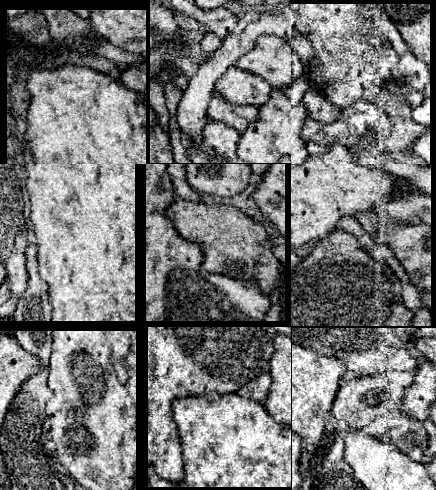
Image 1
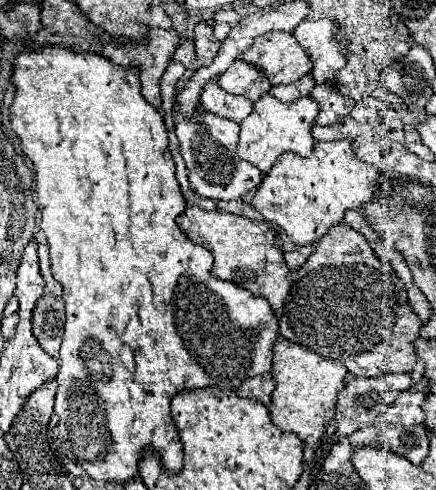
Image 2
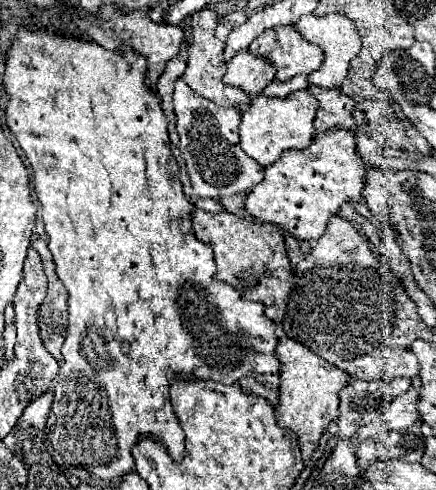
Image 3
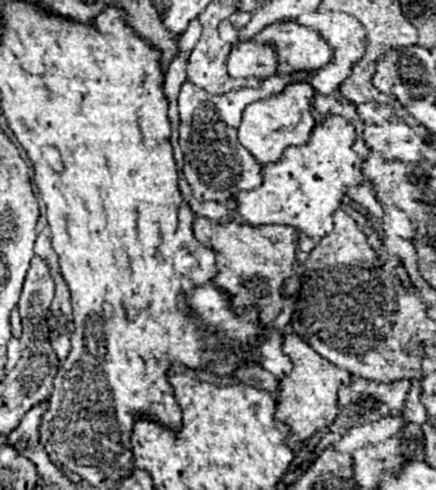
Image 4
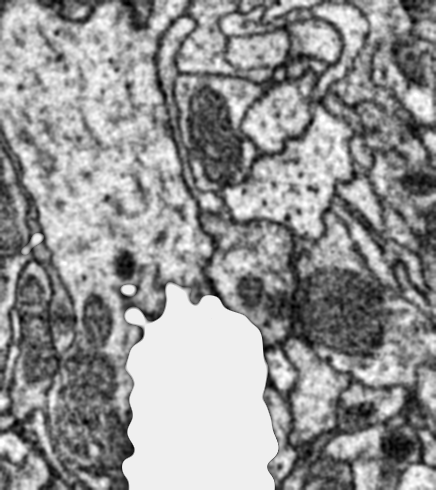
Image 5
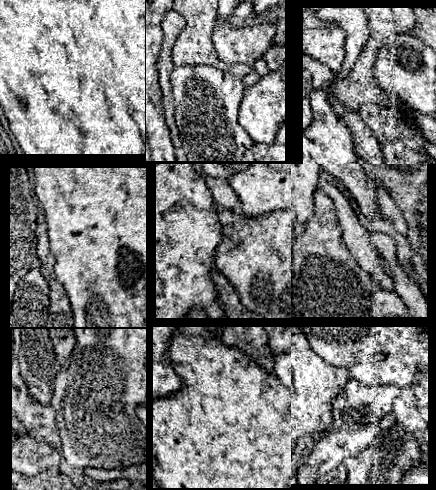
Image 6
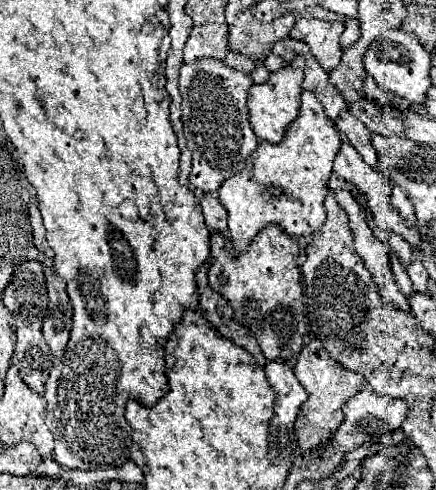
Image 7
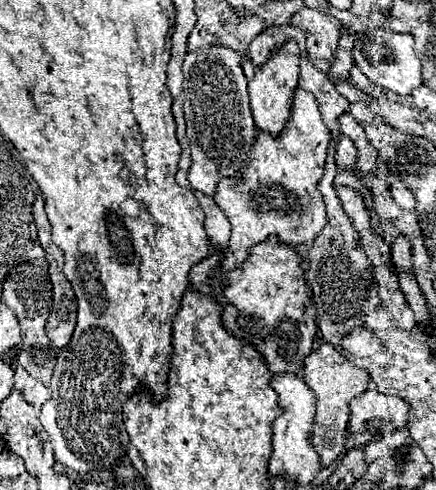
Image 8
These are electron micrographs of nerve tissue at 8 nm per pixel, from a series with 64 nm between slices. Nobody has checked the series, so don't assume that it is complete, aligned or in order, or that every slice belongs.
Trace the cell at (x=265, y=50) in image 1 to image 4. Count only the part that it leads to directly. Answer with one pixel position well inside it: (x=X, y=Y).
(x=298, y=50)

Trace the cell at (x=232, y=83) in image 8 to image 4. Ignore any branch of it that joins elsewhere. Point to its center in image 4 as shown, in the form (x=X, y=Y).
(x=216, y=166)

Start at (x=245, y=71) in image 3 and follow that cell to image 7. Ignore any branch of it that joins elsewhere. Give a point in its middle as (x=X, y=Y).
(x=255, y=40)

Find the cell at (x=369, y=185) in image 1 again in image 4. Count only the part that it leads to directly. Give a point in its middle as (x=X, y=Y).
(x=303, y=190)

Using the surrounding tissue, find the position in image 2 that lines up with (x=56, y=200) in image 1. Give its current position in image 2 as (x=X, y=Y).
(x=67, y=206)

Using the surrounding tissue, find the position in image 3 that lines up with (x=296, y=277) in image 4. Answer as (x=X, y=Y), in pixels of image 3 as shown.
(x=290, y=279)

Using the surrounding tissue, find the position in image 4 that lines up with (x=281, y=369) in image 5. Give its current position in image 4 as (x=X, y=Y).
(x=281, y=367)

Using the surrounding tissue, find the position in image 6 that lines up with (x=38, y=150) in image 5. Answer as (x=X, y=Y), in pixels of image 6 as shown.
(x=44, y=140)

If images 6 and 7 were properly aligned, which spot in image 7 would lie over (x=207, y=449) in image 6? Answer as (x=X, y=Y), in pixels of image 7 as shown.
(x=196, y=452)

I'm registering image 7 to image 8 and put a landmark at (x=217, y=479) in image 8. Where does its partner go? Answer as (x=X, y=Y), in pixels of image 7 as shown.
(x=215, y=475)

